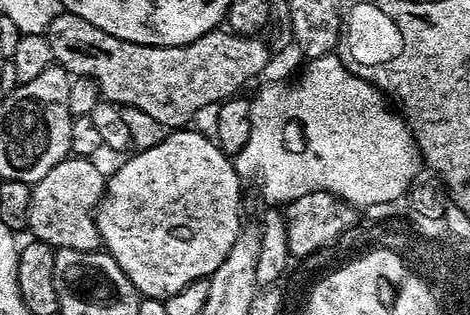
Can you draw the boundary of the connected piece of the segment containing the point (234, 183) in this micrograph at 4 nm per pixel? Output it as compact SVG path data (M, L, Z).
M193 127L170 132L163 139L163 143L159 143L150 149L134 152L132 155L134 157L126 156L124 158L126 161L113 174L111 172L108 174L105 195L97 207L97 226L99 227L102 246L115 258L119 267L123 267L127 279L131 279L131 283L142 298L160 297L164 299L175 295L175 291L183 291L183 287L187 287L187 283L208 279L219 267L219 263L223 263L223 259L227 259L227 251L231 251L235 239L243 228L243 222L241 222L241 185L243 185L243 178L238 175L236 167L233 166L230 154L222 151L212 136L199 133Z

